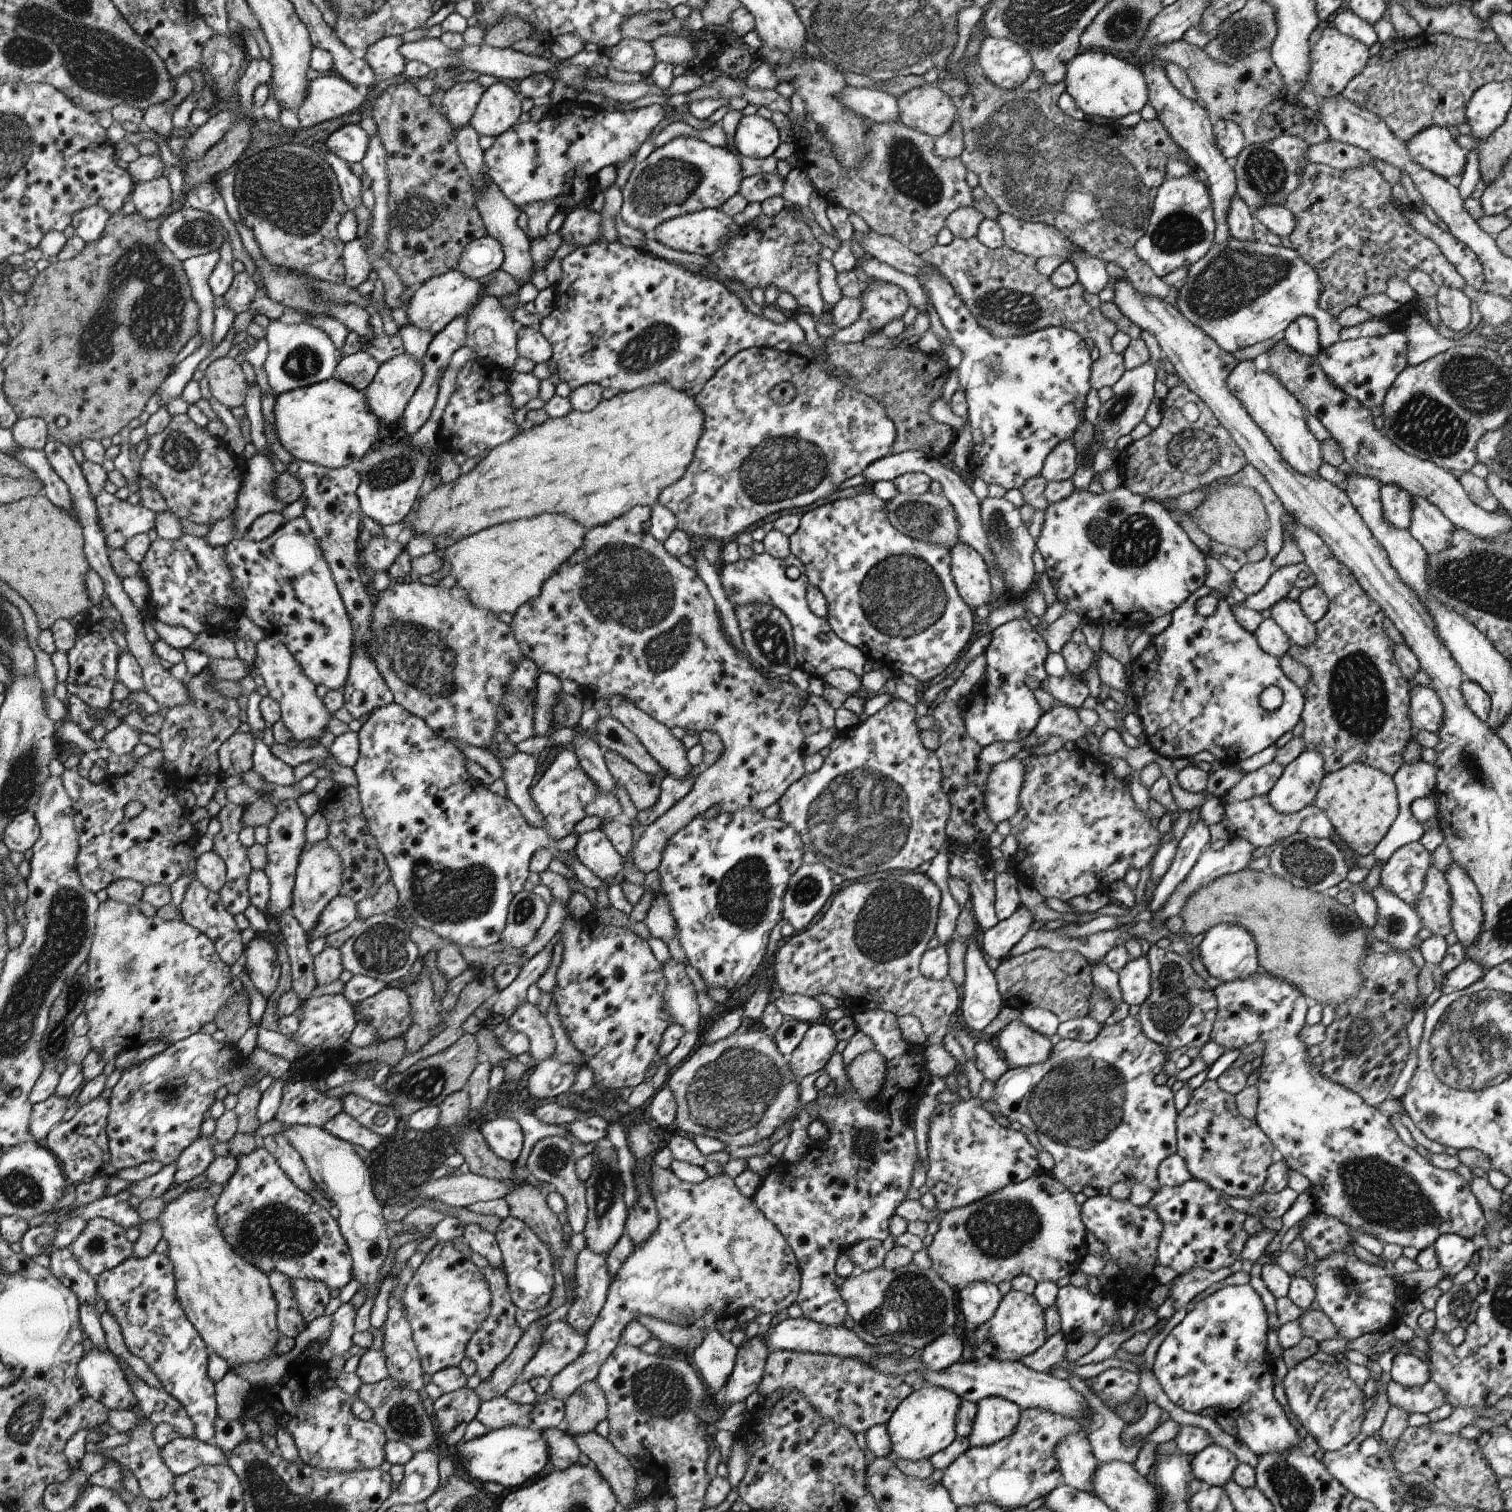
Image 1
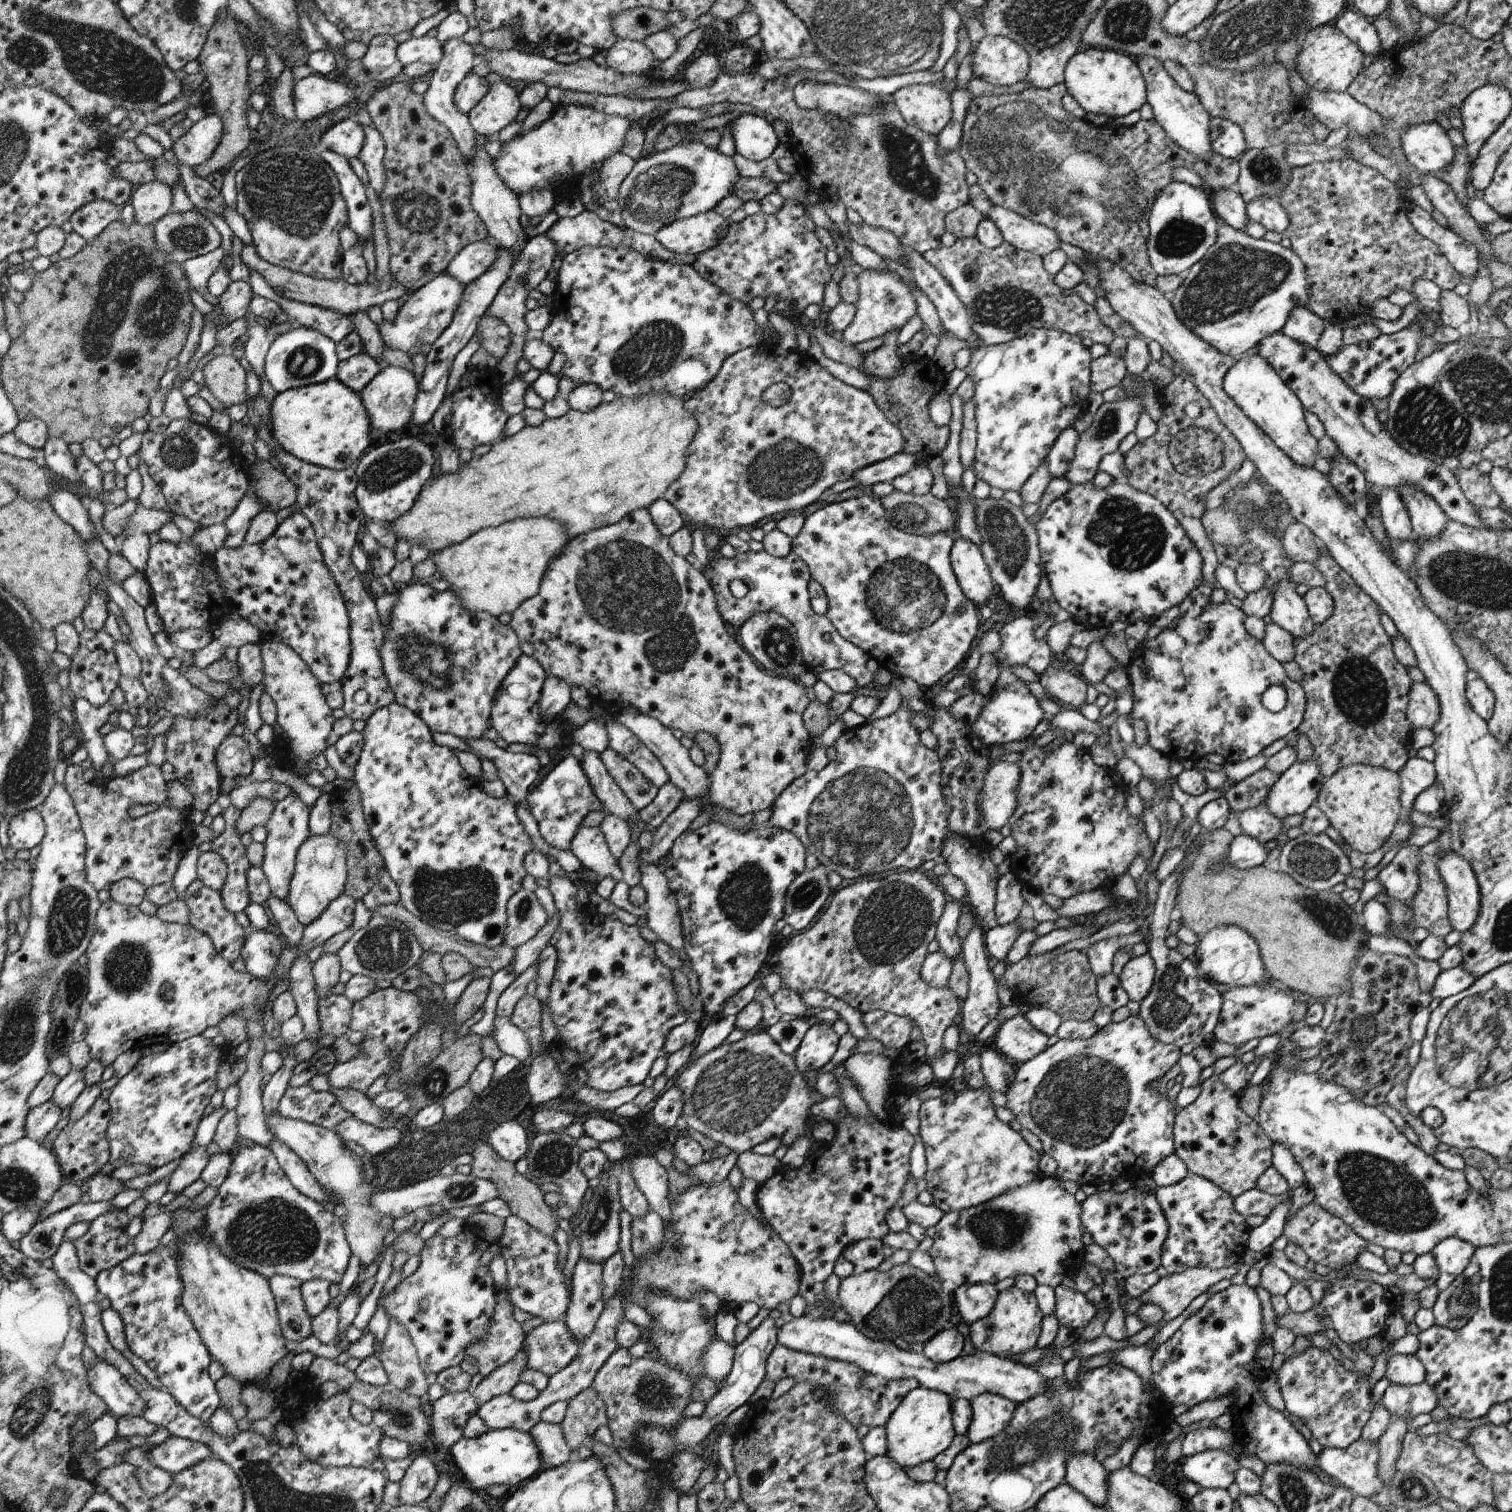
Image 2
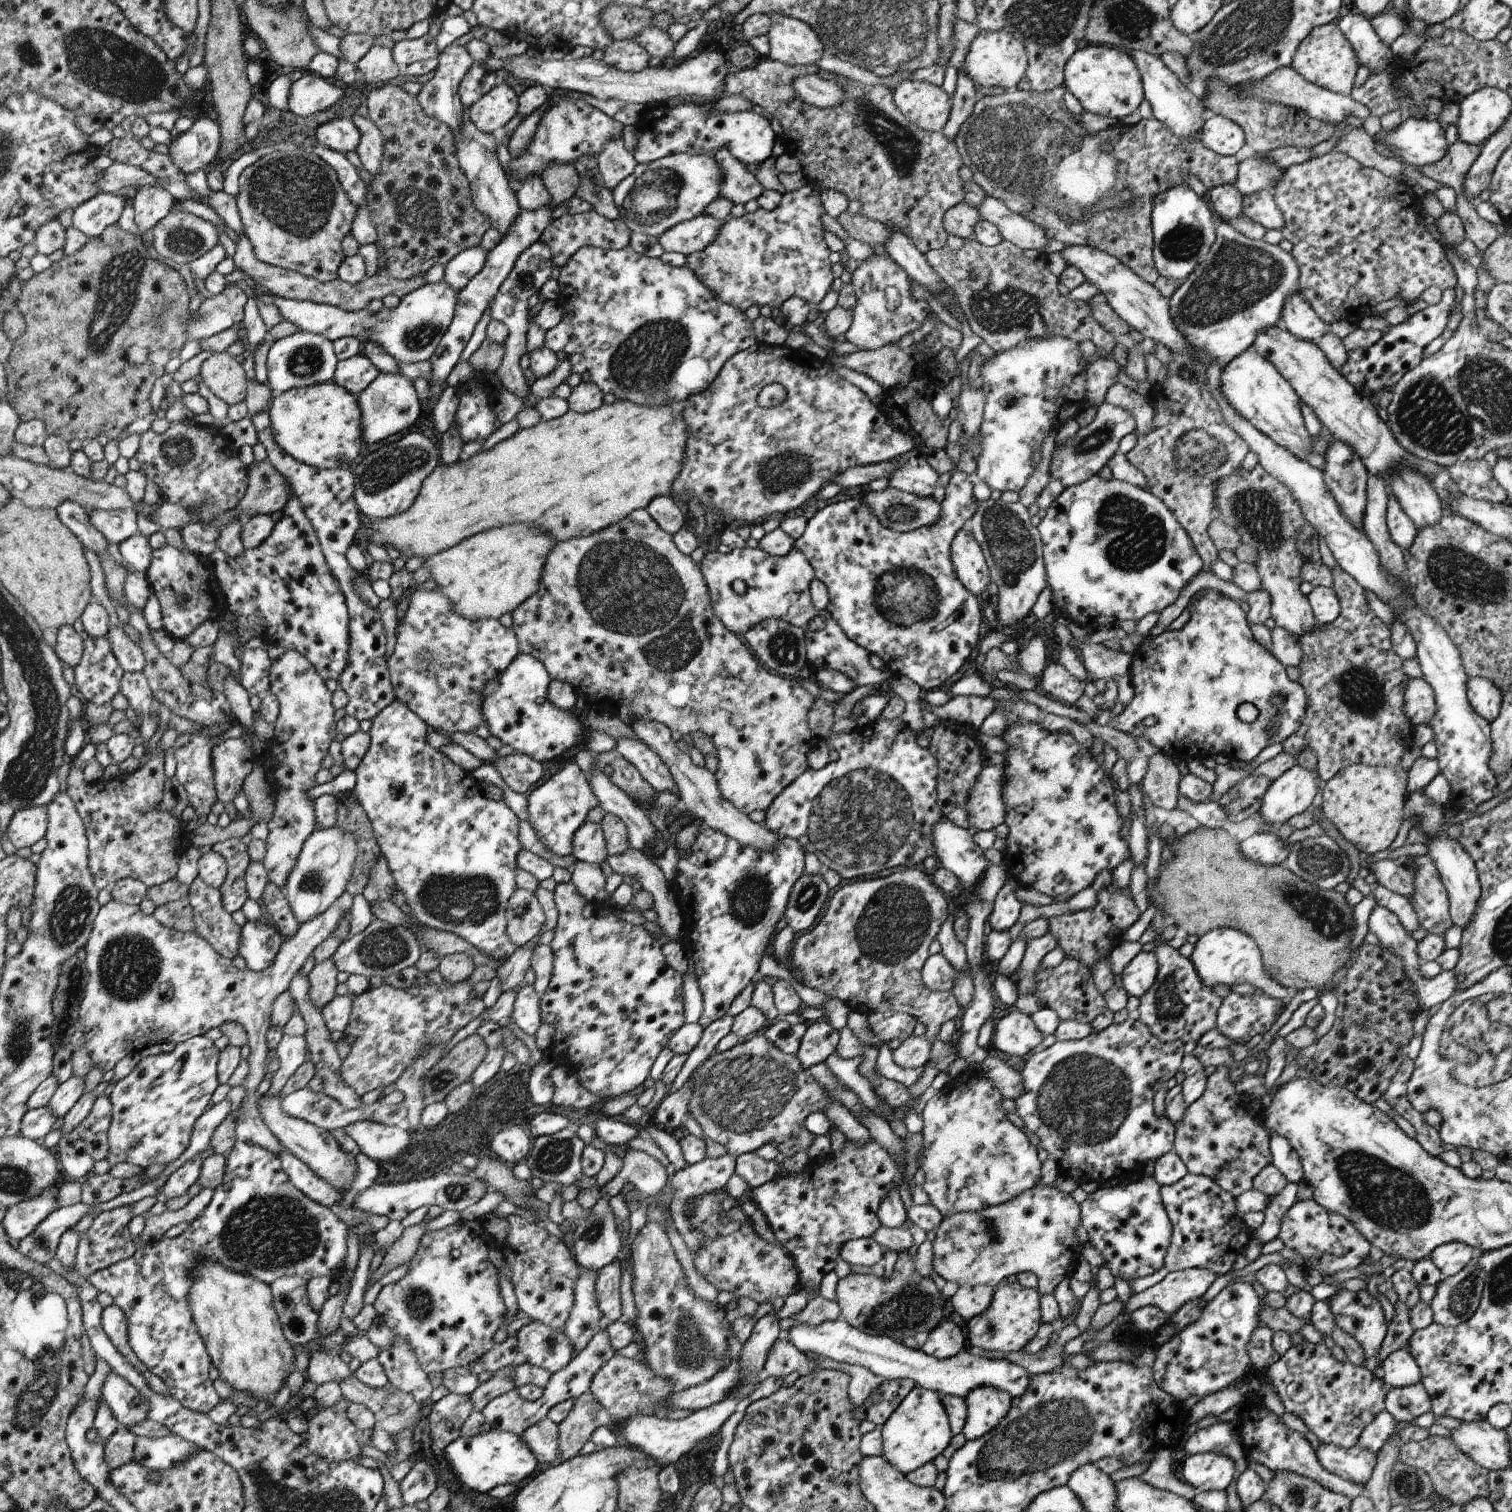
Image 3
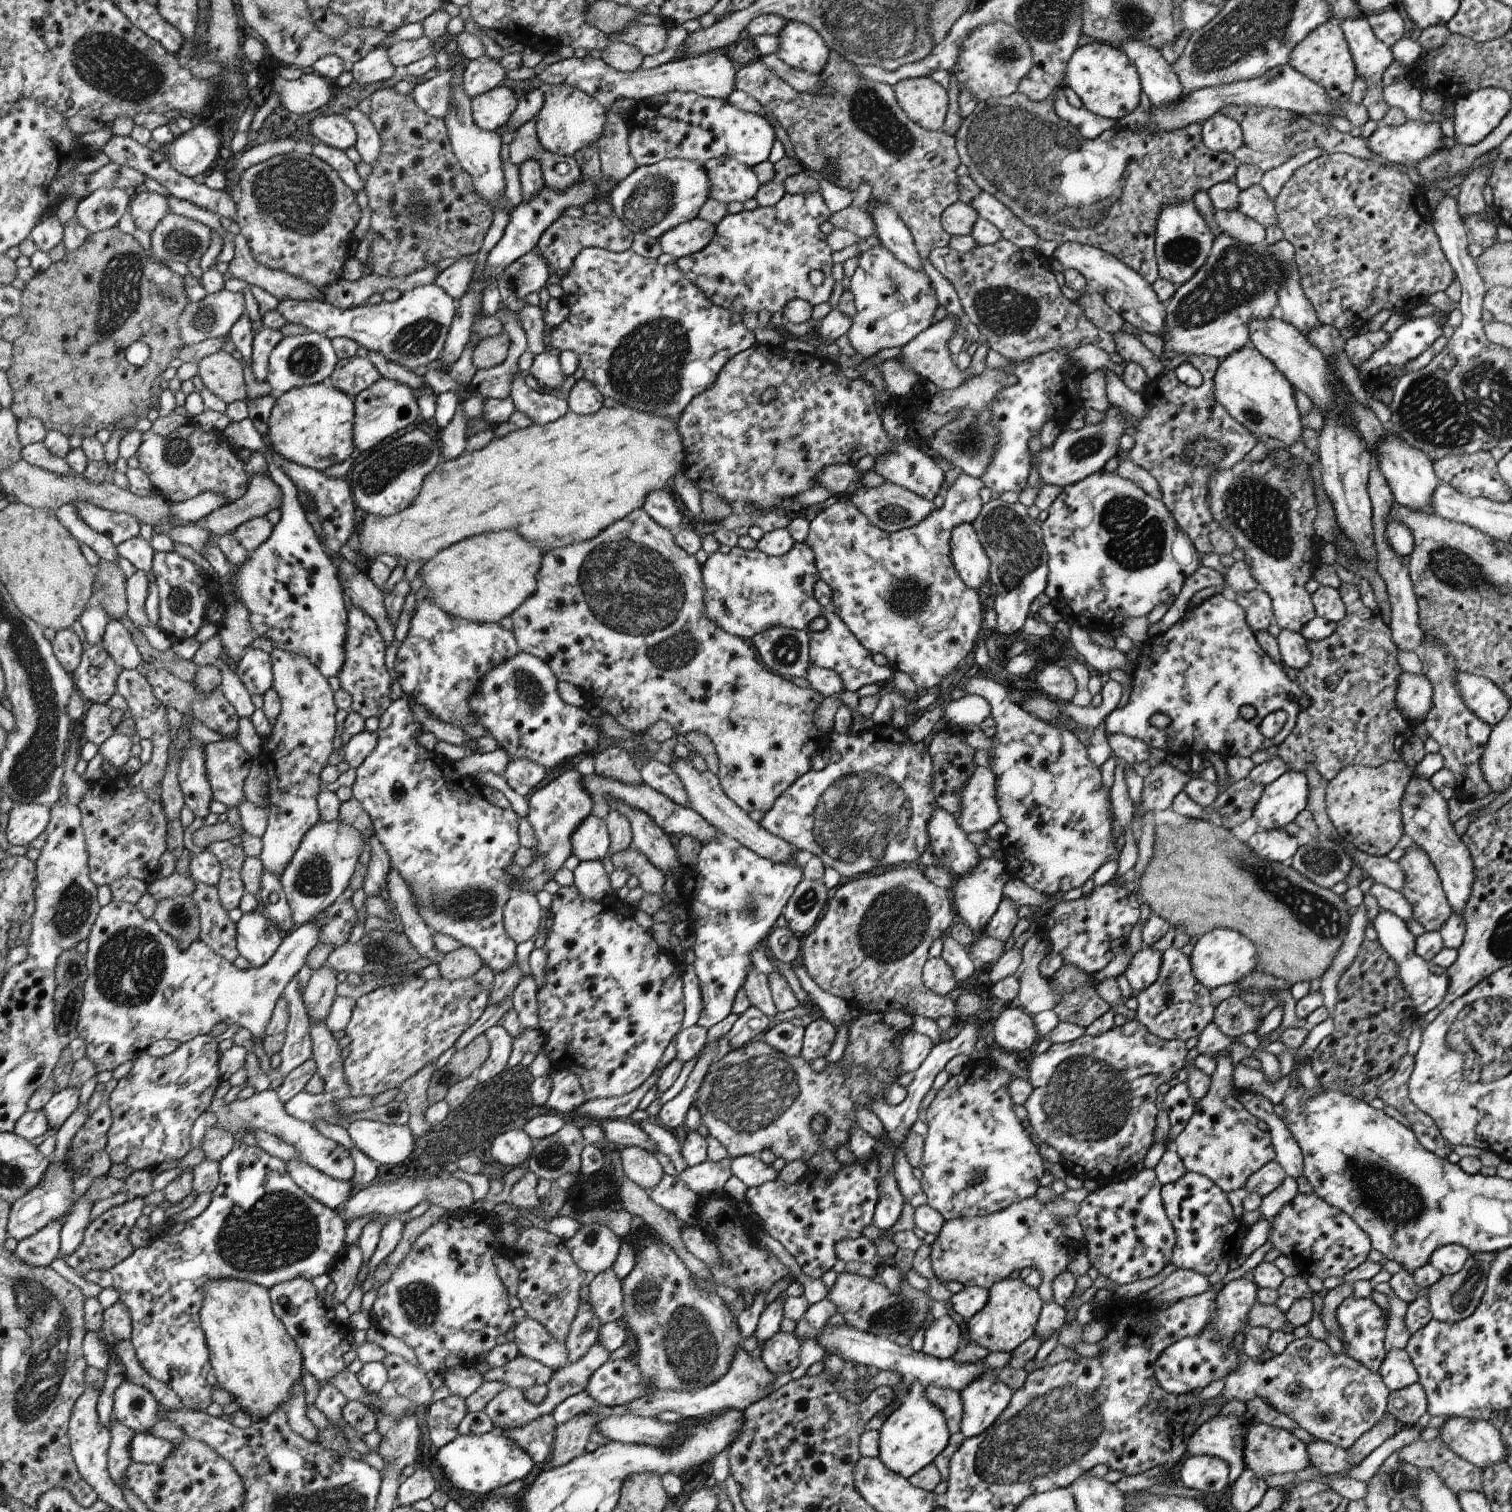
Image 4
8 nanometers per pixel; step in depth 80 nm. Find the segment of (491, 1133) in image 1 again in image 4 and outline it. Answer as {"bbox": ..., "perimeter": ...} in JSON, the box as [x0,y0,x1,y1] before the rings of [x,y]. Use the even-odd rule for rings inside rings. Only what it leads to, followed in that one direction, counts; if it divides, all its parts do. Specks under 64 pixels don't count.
{"bbox":[490,1129,533,1169],"perimeter":[[[516,1129],[496,1136],[490,1148],[494,1163],[504,1169],[520,1167],[533,1152],[530,1138],[526,1132]]]}

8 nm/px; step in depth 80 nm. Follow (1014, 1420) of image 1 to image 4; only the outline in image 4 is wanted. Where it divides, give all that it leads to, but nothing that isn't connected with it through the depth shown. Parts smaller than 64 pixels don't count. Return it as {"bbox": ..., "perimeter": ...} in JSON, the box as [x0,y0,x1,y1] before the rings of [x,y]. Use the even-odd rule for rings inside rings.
{"bbox":[959,1368,1014,1439],"perimeter":[[[987,1368],[959,1394],[964,1410],[960,1431],[968,1439],[979,1436],[996,1422],[1010,1404],[1014,1391],[994,1376],[994,1369]]]}

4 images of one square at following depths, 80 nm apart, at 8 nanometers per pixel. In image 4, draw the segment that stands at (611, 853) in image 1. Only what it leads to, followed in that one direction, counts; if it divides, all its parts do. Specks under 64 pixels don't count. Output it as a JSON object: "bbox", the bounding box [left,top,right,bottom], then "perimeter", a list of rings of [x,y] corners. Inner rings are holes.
{"bbox":[572,815,609,861],"perimeter":[[[590,815],[572,834],[572,855],[579,861],[601,860],[609,855],[608,830],[604,819]]]}

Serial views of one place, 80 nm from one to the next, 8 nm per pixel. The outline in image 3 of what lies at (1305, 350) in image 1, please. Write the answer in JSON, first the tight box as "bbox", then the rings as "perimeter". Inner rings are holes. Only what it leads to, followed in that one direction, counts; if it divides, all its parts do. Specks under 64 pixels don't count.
{"bbox":[1280,292,1330,344],"perimeter":[[[1300,292],[1291,294],[1291,297],[1284,301],[1280,322],[1281,326],[1294,336],[1317,344],[1330,330],[1330,325],[1314,312]]]}

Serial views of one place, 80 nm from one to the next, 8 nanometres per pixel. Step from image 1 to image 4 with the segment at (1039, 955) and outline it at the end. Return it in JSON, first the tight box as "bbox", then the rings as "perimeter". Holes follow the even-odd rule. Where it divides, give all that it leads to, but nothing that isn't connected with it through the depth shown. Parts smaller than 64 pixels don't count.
{"bbox":[1049,964,1110,1029],"perimeter":[[[1063,964],[1049,978],[1049,983],[1054,991],[1064,991],[1053,1010],[1059,1022],[1078,1024],[1086,1029],[1110,1009],[1108,1002],[1097,994],[1096,986],[1090,984],[1090,975],[1072,964]]]}

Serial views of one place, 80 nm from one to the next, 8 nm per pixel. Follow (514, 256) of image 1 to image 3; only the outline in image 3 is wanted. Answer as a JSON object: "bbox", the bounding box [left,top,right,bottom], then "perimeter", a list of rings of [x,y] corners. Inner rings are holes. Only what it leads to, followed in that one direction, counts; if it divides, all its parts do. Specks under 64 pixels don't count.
{"bbox":[454,108,521,236],"perimeter":[[[469,108],[464,110],[464,120],[460,132],[454,136],[459,152],[460,167],[466,172],[468,179],[471,180],[471,195],[474,196],[475,207],[478,208],[486,218],[490,220],[491,227],[498,230],[500,235],[508,236],[506,232],[510,226],[514,226],[516,216],[520,216],[521,209],[518,205],[516,192],[512,190],[507,174],[498,161],[496,156],[496,140],[492,134],[480,132],[470,120],[468,120]]]}

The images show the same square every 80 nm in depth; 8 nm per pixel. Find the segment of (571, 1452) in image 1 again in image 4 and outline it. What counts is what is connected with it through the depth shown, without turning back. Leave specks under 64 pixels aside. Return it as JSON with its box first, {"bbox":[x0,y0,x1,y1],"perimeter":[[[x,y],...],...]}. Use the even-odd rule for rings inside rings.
{"bbox":[498,1415,557,1464],"perimeter":[[[544,1415],[520,1428],[498,1430],[508,1438],[512,1438],[518,1446],[522,1446],[523,1450],[526,1450],[535,1460],[535,1464],[542,1464],[550,1458],[548,1456],[555,1448],[557,1426],[551,1415]]]}

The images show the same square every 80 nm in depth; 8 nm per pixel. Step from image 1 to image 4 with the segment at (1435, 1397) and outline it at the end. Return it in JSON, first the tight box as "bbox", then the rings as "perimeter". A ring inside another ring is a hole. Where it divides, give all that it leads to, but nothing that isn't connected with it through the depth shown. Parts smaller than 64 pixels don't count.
{"bbox":[1387,1383,1427,1426],"perimeter":[[[1419,1383],[1391,1392],[1387,1399],[1387,1412],[1405,1426],[1417,1426],[1419,1418],[1427,1410],[1426,1392]]]}

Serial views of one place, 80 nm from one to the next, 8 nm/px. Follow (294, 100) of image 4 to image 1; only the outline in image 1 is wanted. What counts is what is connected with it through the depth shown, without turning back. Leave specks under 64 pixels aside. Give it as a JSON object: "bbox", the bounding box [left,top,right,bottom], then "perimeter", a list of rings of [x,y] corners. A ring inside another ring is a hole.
{"bbox":[296,76,362,129],"perimeter":[[[320,76],[310,82],[307,100],[296,113],[300,127],[309,129],[326,120],[358,113],[362,102],[362,94],[341,76]]]}

